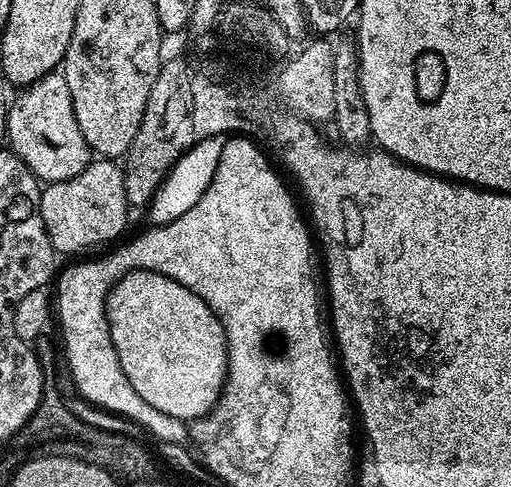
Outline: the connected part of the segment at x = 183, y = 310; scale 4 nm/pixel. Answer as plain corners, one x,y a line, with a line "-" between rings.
128,271
123,278
109,290
109,296
105,299
105,319
109,322
109,342
111,349
119,349
115,361
123,361
119,369
127,369
123,377
131,377
131,383
135,383
135,389
139,389
139,397
147,397
147,405
159,409
159,413
167,413
173,419
192,421
209,414
213,410
214,403
221,398
221,388
225,386
225,368
227,366
227,348
225,346
225,330
217,315
198,295
192,287
184,287
179,279
168,279
154,271

